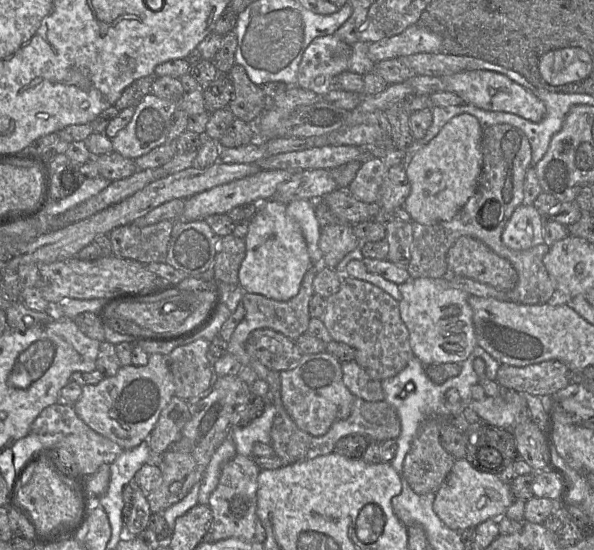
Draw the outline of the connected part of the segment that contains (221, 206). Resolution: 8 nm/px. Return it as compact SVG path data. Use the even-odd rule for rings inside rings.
M282 169L260 170L242 179L218 185L186 199L184 210L178 219L184 222L203 220L214 214L228 214L233 208L243 204L261 203L273 198L277 188L294 173Z

